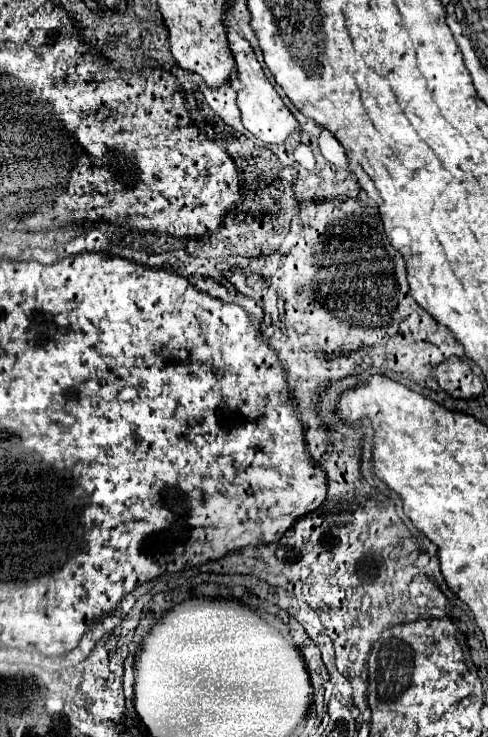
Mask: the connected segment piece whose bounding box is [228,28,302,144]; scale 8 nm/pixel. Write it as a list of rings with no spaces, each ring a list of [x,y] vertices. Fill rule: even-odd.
[[[228,28],[228,42],[230,42],[230,50],[232,56],[236,60],[238,66],[238,108],[242,112],[242,124],[248,132],[254,134],[254,138],[258,138],[260,142],[266,144],[284,144],[286,138],[294,132],[302,132],[298,120],[292,116],[292,112],[288,110],[288,106],[282,102],[280,94],[274,90],[274,86],[268,82],[260,62],[256,60],[256,54],[250,46],[248,40],[244,40],[234,28]]]

